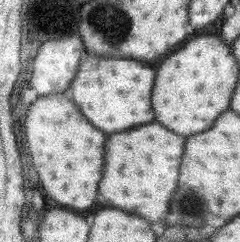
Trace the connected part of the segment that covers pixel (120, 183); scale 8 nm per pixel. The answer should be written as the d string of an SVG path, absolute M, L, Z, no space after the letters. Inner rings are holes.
M147 123L131 131L113 133L105 143L105 175L97 203L117 207L133 215L145 215L151 223L161 223L169 209L169 199L179 179L179 165L185 137L167 131L159 123Z

